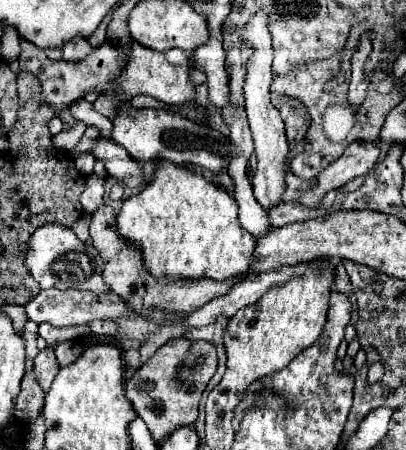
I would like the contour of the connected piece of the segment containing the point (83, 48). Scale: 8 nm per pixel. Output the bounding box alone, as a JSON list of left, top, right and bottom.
[61,40,93,62]

